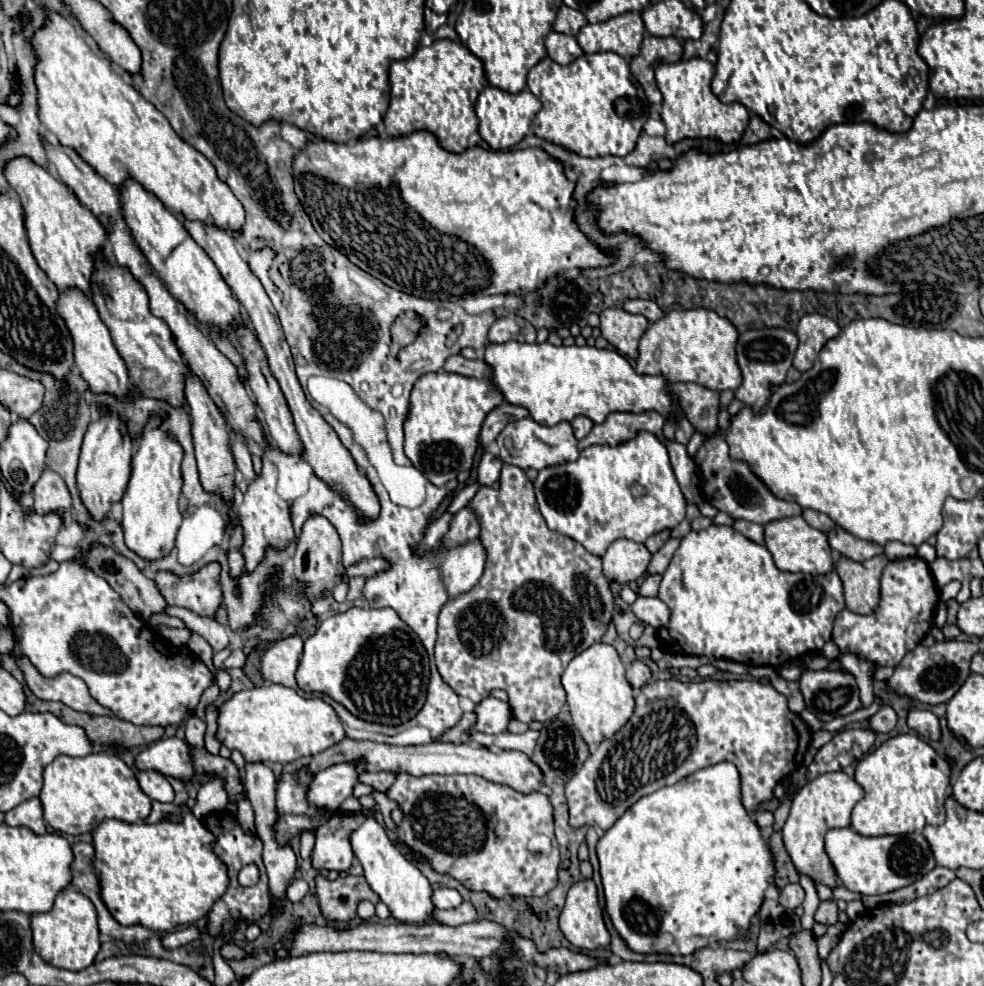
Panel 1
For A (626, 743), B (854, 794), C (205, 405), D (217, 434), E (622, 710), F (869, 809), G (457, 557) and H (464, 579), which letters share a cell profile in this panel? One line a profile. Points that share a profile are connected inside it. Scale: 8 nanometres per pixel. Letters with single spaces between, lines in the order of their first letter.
A
B
C D
E
F
G H

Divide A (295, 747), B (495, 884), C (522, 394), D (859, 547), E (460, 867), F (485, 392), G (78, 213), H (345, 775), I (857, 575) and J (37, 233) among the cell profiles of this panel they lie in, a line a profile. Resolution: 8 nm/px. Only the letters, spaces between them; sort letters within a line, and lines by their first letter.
A
B E
C
D
F
G J
H
I

